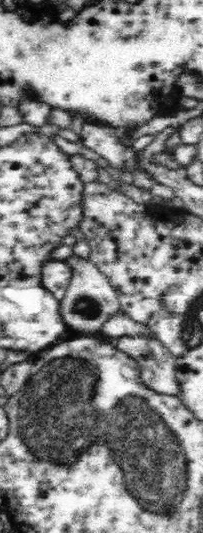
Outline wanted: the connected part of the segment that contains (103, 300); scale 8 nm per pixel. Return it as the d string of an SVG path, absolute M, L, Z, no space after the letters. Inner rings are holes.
M71 252L62 261L70 270L69 286L67 286L67 290L65 290L59 304L64 323L73 332L99 332L101 324L107 320L107 316L111 312L117 312L120 309L115 297L115 289L111 287L107 275L103 274L103 271L99 270L91 259L81 258L81 254L77 255L77 253Z

